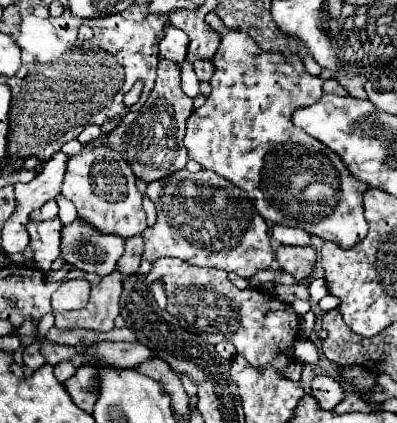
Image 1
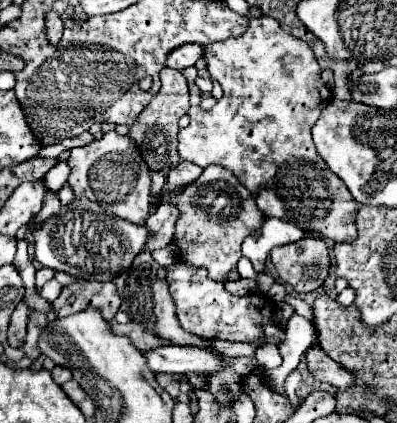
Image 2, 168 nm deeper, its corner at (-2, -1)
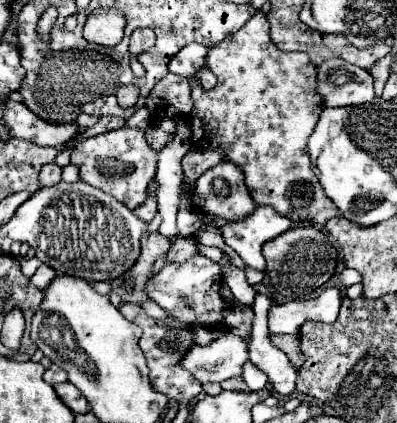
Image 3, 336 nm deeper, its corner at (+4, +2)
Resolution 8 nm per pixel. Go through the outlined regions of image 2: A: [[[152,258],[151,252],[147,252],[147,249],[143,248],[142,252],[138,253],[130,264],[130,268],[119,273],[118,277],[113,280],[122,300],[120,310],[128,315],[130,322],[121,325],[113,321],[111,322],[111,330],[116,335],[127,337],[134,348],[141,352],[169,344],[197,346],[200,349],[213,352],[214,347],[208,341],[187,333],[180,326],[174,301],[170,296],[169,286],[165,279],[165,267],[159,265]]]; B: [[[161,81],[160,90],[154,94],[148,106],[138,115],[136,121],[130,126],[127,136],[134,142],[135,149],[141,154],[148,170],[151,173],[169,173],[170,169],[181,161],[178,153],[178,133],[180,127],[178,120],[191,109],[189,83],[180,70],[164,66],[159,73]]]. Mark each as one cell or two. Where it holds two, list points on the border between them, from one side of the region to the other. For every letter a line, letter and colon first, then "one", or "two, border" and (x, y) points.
A: two, border (130, 322), (137, 322), (146, 331), (152, 331), (160, 339), (165, 339), (169, 343)
B: one

